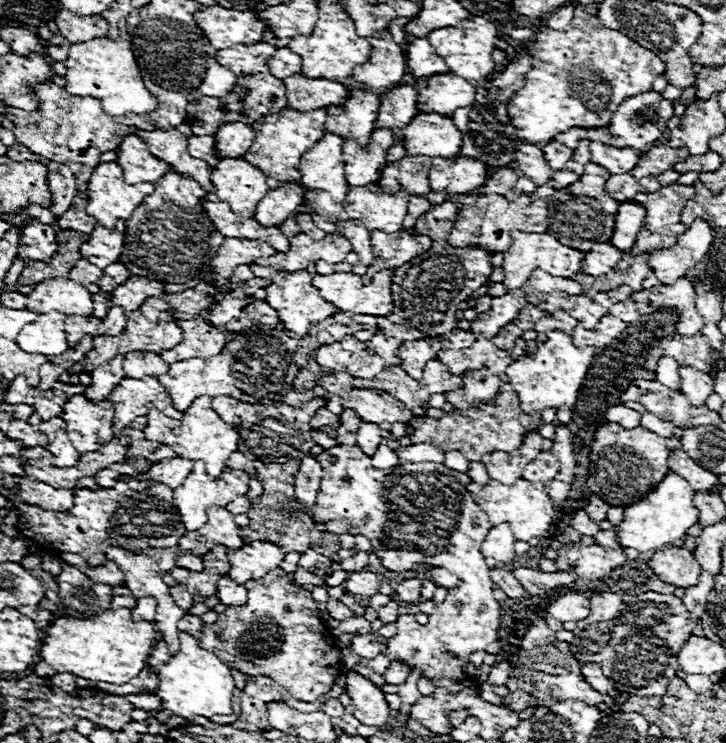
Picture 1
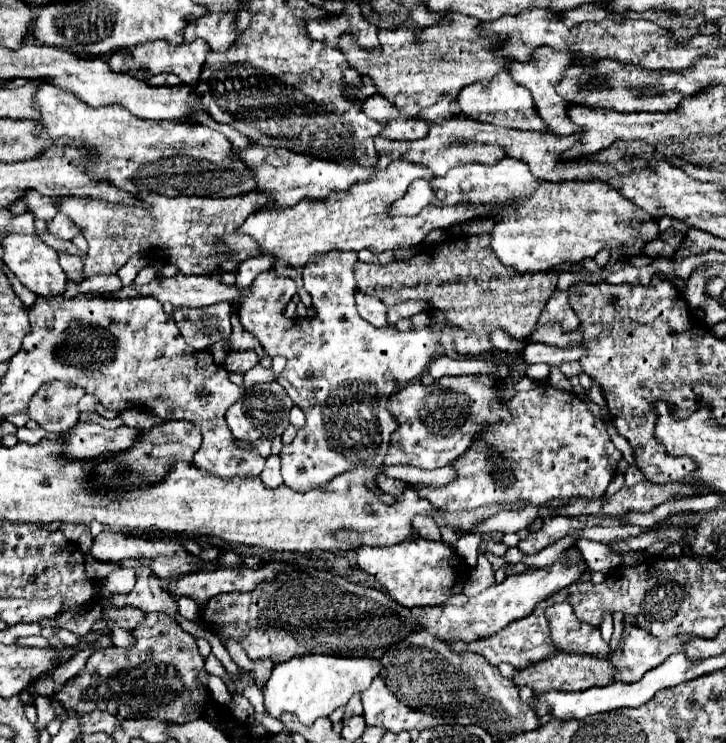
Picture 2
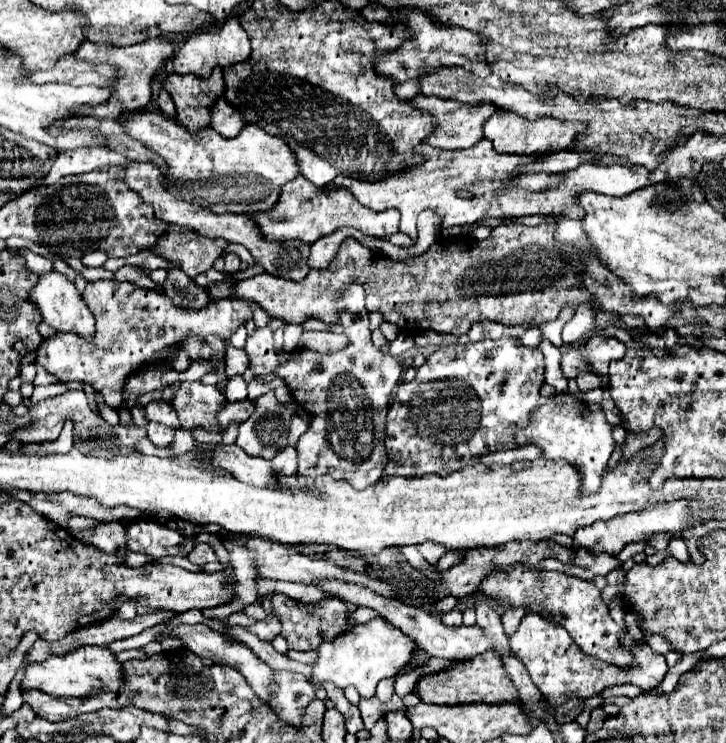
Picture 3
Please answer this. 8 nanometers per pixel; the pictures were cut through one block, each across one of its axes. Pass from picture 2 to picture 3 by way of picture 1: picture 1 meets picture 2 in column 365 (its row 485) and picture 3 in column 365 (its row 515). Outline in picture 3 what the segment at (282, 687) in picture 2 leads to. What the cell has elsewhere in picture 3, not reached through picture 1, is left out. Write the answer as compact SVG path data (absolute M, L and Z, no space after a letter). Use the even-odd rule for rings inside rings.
M376 618L366 624L356 624L348 632L340 634L336 640L322 642L318 646L318 658L312 664L312 674L308 682L316 688L320 688L324 682L336 684L342 690L354 686L362 698L372 698L380 680L394 676L410 662L412 648L414 642L384 618Z

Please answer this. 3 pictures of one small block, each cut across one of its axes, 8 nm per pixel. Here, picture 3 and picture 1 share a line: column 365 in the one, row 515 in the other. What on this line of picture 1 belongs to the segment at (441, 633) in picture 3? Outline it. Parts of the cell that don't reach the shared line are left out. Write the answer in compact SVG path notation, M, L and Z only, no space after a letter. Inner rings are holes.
M592 496L592 498L588 500L588 506L586 506L584 510L586 510L586 514L588 514L594 522L602 522L602 520L606 520L608 508L610 508L610 506L608 506L600 496Z

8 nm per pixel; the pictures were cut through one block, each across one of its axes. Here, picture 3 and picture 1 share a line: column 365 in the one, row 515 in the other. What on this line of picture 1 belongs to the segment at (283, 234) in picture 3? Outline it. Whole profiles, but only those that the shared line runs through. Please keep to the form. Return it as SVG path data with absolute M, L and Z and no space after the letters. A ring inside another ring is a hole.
M210 506L206 510L208 522L194 532L180 536L178 546L186 552L194 552L198 556L210 552L216 544L224 544L228 548L240 548L244 542L238 534L238 526L234 524L234 514L230 514L222 506Z

